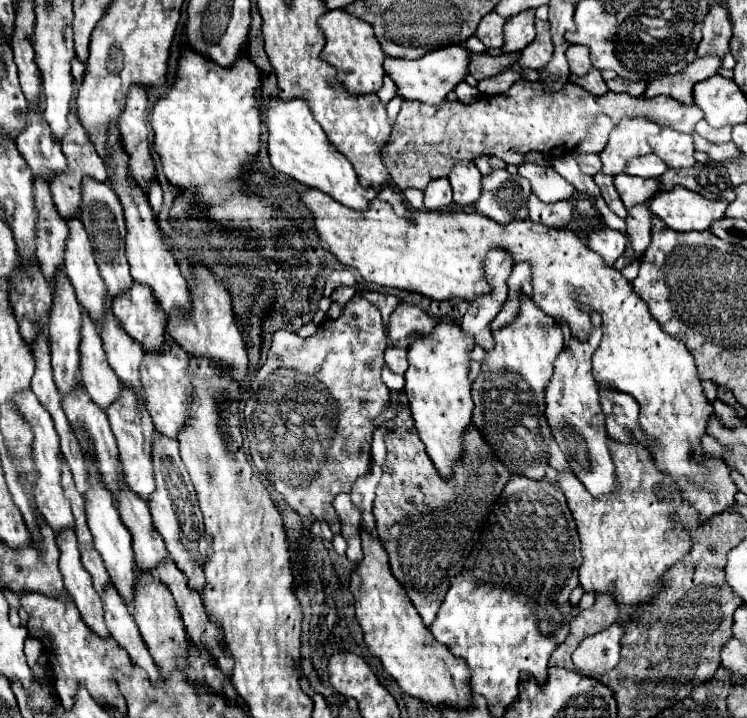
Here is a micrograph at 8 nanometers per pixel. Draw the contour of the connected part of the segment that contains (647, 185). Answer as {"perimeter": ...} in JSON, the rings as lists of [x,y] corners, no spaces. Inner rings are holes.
{"perimeter":[[[621,173],[615,177],[615,189],[617,189],[625,209],[631,209],[637,203],[649,201],[657,193],[659,179],[639,179],[639,177]]]}

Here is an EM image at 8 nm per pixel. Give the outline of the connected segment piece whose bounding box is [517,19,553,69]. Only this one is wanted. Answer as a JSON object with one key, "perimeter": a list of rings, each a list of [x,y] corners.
{"perimeter":[[[535,21],[537,27],[537,37],[531,45],[527,45],[521,55],[517,65],[527,67],[527,69],[543,69],[551,57],[553,57],[553,41],[551,41],[551,33],[549,33],[549,21]]]}

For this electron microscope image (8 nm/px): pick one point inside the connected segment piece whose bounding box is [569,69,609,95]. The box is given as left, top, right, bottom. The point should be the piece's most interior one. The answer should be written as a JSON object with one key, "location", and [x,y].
{"location":[592,81]}

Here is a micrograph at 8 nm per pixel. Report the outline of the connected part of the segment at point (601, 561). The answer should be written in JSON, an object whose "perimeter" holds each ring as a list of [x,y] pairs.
{"perimeter":[[[609,439],[609,447],[613,453],[617,473],[619,473],[619,481],[621,481],[621,491],[617,495],[607,495],[607,497],[599,497],[599,499],[591,497],[587,493],[587,489],[583,489],[583,483],[579,483],[579,479],[571,473],[571,469],[565,469],[563,471],[565,477],[559,477],[559,487],[567,497],[567,505],[577,521],[577,533],[581,539],[583,563],[579,567],[579,583],[581,583],[583,591],[593,591],[597,595],[607,593],[607,595],[615,597],[615,603],[619,609],[617,623],[607,627],[603,633],[593,635],[589,639],[591,647],[577,647],[573,653],[573,663],[577,665],[577,669],[583,675],[589,675],[589,677],[601,677],[619,663],[619,639],[625,635],[625,625],[631,621],[633,611],[637,607],[651,605],[655,601],[657,593],[661,591],[661,581],[663,581],[667,569],[671,565],[675,565],[677,561],[681,561],[691,551],[691,545],[693,545],[689,527],[683,525],[681,521],[673,519],[675,509],[685,503],[683,491],[679,489],[679,485],[675,485],[675,479],[669,473],[663,473],[657,467],[657,463],[651,459],[649,449],[645,449],[637,443],[623,445],[619,441]]]}

